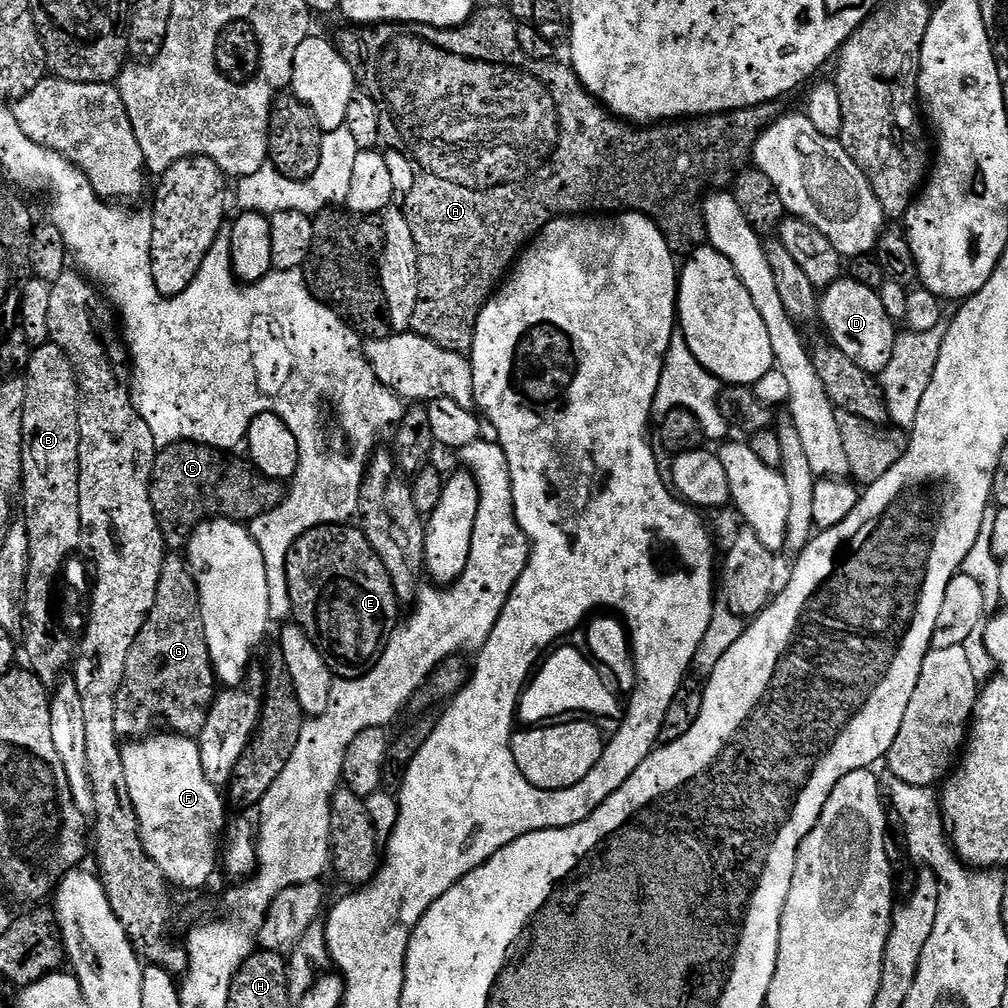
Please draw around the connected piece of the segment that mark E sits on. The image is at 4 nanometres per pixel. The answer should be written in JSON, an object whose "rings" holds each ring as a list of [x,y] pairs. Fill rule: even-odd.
{"rings":[[[348,522],[319,524],[292,543],[284,564],[284,575],[288,577],[288,593],[295,623],[308,635],[310,642],[314,642],[328,667],[340,678],[361,675],[373,663],[374,657],[384,647],[384,641],[398,624],[398,601],[390,574],[386,566],[382,566],[382,558],[378,558],[366,534],[359,526]]]}

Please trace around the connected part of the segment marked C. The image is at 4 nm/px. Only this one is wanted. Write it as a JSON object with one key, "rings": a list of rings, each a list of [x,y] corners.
{"rings":[[[181,440],[179,444],[169,444],[161,447],[156,454],[152,467],[152,485],[150,486],[150,502],[154,506],[154,514],[160,523],[160,532],[164,535],[165,545],[169,549],[183,549],[188,537],[194,529],[206,520],[219,518],[249,522],[274,510],[283,501],[286,488],[279,479],[264,476],[259,468],[255,468],[247,459],[231,456],[231,451],[223,448],[212,448],[209,444],[194,444],[190,440]]]}

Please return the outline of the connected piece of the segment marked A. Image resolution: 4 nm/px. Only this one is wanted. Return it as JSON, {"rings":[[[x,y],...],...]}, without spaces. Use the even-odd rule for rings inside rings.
{"rings":[[[396,22],[396,34],[380,48],[380,54],[384,56],[380,60],[378,76],[371,85],[378,93],[383,107],[396,119],[396,132],[404,139],[403,147],[407,155],[416,165],[416,177],[414,186],[403,197],[402,207],[406,218],[410,222],[410,231],[414,234],[414,242],[418,246],[418,306],[414,306],[414,318],[412,319],[411,331],[424,336],[427,340],[433,340],[438,346],[446,350],[454,350],[465,354],[471,353],[472,335],[476,332],[478,314],[484,309],[484,303],[488,297],[496,291],[498,285],[505,279],[506,273],[511,269],[514,261],[524,251],[526,245],[533,236],[538,235],[550,221],[557,216],[578,216],[581,214],[619,214],[621,212],[640,212],[653,220],[660,228],[660,233],[666,238],[673,253],[691,253],[692,249],[701,247],[705,243],[704,209],[702,201],[709,191],[708,183],[712,180],[712,188],[724,190],[736,179],[736,173],[741,171],[752,160],[752,148],[756,145],[756,139],[760,133],[768,128],[782,115],[781,105],[776,102],[765,102],[753,108],[737,108],[729,113],[716,112],[712,116],[684,119],[677,118],[671,122],[657,122],[651,126],[633,127],[621,117],[609,114],[603,103],[597,100],[593,93],[589,92],[580,77],[572,71],[567,63],[544,62],[544,88],[550,92],[552,100],[544,100],[544,108],[552,108],[546,114],[538,114],[538,104],[534,98],[528,98],[528,94],[522,94],[522,106],[512,106],[512,100],[494,100],[494,96],[486,96],[486,104],[476,106],[458,106],[456,104],[456,92],[446,92],[452,88],[450,78],[440,78],[436,74],[436,50],[438,42],[445,42],[446,36],[441,29],[431,28],[427,22]]]}

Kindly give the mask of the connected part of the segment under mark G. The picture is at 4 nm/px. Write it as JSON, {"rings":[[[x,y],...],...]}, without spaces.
{"rings":[[[165,559],[156,601],[130,658],[126,658],[126,674],[116,702],[117,734],[120,738],[140,738],[157,727],[156,720],[165,720],[171,731],[196,738],[206,726],[208,709],[217,695],[218,681],[206,646],[196,578],[187,559]]]}

